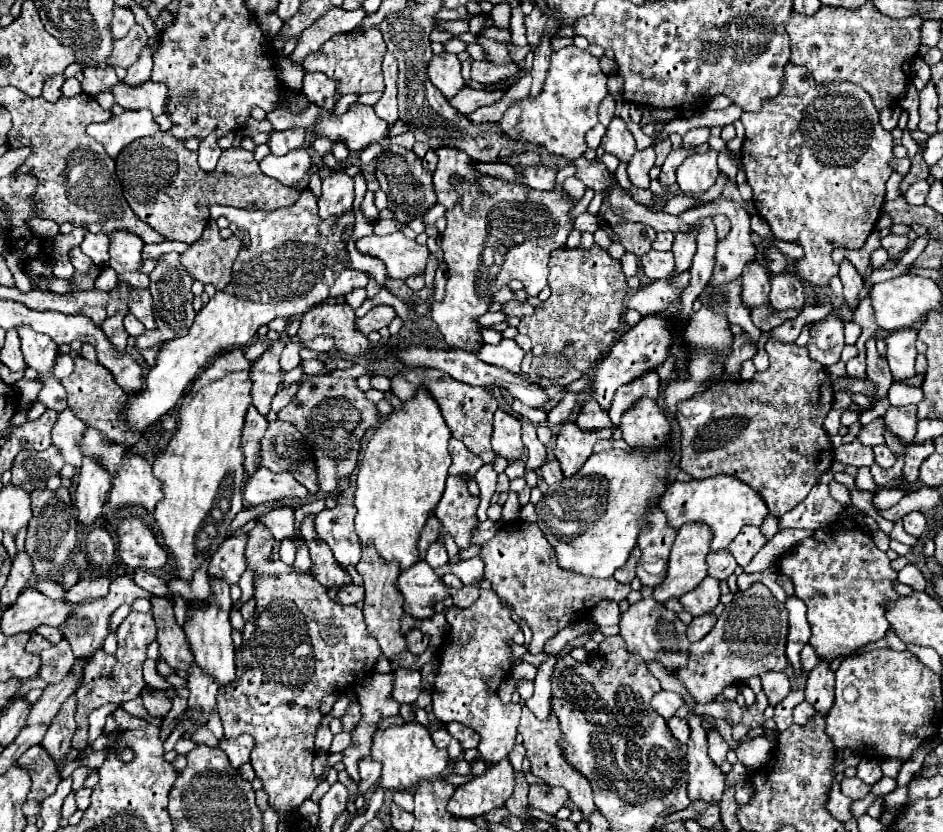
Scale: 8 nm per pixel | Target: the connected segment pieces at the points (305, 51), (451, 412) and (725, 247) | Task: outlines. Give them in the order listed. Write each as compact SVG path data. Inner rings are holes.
M332 7L324 17L316 19L308 29L302 31L290 59L294 63L302 65L304 59L310 53L318 51L324 41L328 41L332 35L336 35L340 31L352 31L354 27L358 27L362 23L364 17L366 17L366 13L362 7L354 9L354 11L346 11L342 7Z
M410 369L410 371L400 371L392 379L392 391L396 397L402 401L410 401L416 391L424 387L434 401L438 403L442 417L446 425L452 431L452 437L460 439L474 455L478 455L484 463L494 463L496 453L490 447L490 437L492 437L492 415L498 409L498 403L494 397L490 397L482 387L472 387L468 383L456 381L450 375L444 375L440 369Z
M718 197L718 199L710 201L710 203L704 205L704 207L684 211L680 214L680 218L686 224L694 225L698 220L705 217L714 217L714 215L718 215L718 213L722 213L722 215L726 215L726 217L730 219L732 229L730 229L730 233L728 233L724 239L720 239L720 241L716 243L716 265L714 265L712 277L710 277L710 281L708 281L710 293L720 291L720 289L722 289L726 283L730 283L730 281L736 281L736 279L742 275L744 267L750 265L750 263L754 261L754 257L756 257L756 247L754 247L752 233L750 233L750 217L748 217L746 209L744 209L740 203L734 203L734 201L728 201L728 199L724 199L724 197Z

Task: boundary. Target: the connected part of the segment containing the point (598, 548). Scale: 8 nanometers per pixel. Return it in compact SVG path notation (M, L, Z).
M670 443L658 451L610 449L594 453L570 479L550 485L538 501L536 513L538 527L556 547L560 567L592 577L612 577L628 561L642 531L640 521L666 493L672 457Z

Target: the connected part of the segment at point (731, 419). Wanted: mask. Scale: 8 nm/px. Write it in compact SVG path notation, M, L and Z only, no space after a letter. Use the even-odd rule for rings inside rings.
M768 341L766 343L766 351L768 351L768 357L770 357L770 367L764 373L756 373L750 381L742 381L742 383L732 383L732 381L718 383L716 387L710 387L708 391L704 391L704 395L694 395L692 399L686 399L684 403L680 403L680 407L678 407L678 423L680 423L680 429L682 429L682 443L680 443L682 459L680 459L680 467L682 467L682 471L692 475L694 479L708 479L708 477L716 477L716 475L736 477L742 483L748 483L766 501L770 515L782 517L786 511L796 507L796 503L800 503L810 493L810 489L818 483L818 477L824 471L828 471L830 465L832 465L832 443L830 443L828 433L824 431L822 423L824 423L826 413L832 409L834 391L832 391L832 381L830 381L826 369L820 363L816 363L816 361L812 361L808 357L808 349L806 347L800 347L796 343Z

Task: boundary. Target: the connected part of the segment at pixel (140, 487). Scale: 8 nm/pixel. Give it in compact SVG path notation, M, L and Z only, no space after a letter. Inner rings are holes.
M88 427L88 431L84 433L84 439L80 441L82 445L82 453L90 455L90 457L98 457L102 463L106 463L104 467L112 473L116 473L116 477L112 479L112 489L108 495L108 503L112 509L120 509L120 507L142 507L148 515L152 515L156 509L156 505L164 499L164 491L162 491L162 483L160 479L154 477L152 473L152 465L148 461L144 461L138 455L130 455L124 447L120 445L108 445L104 433Z

